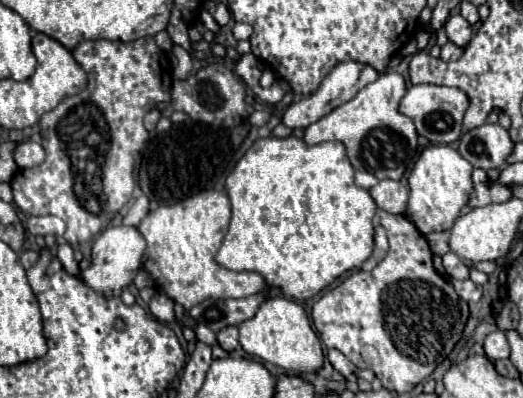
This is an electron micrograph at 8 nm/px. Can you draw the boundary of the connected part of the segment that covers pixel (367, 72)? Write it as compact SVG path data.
M342 61L342 63L338 63L338 65L324 77L324 83L316 89L316 93L308 95L308 97L304 97L304 99L300 99L300 101L296 101L296 103L292 103L292 105L286 109L286 113L284 113L284 125L290 127L290 129L298 129L298 127L306 129L308 125L316 123L320 117L328 115L332 109L336 109L336 107L340 107L342 103L350 101L364 85L368 85L368 83L372 83L372 81L376 81L376 79L378 79L378 71L372 69L370 65L364 65L364 63L360 63L360 61Z

